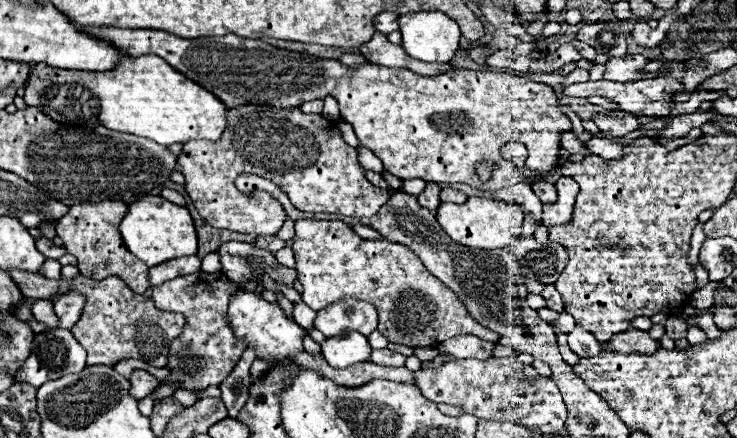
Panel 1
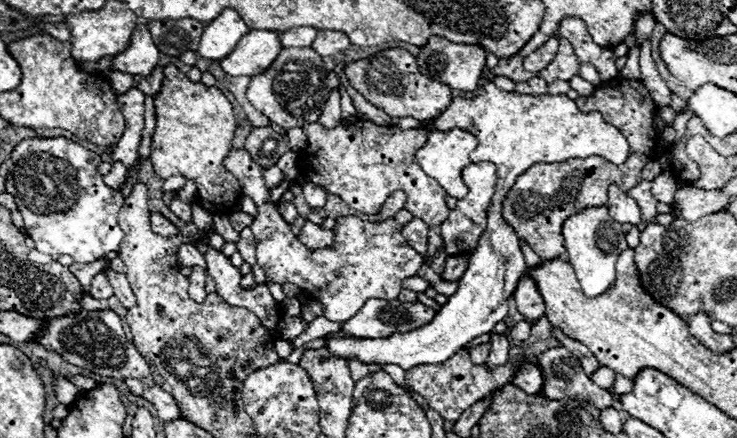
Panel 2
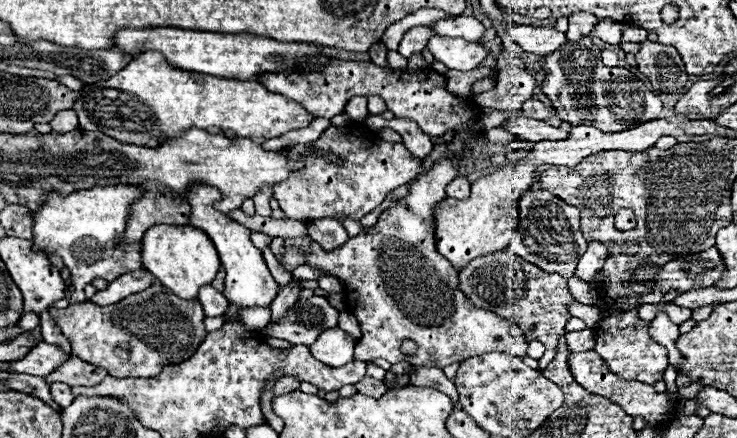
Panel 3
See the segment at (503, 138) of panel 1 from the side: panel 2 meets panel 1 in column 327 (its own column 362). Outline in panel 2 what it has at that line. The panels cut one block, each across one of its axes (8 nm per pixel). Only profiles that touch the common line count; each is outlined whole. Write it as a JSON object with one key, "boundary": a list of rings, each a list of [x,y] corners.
{"boundary":[[[402,48],[382,50],[364,60],[350,62],[344,68],[344,74],[356,92],[360,92],[370,104],[384,110],[392,118],[412,116],[418,120],[430,120],[436,114],[440,114],[452,100],[450,88],[436,80],[428,80],[424,74],[420,74],[414,56]]]}

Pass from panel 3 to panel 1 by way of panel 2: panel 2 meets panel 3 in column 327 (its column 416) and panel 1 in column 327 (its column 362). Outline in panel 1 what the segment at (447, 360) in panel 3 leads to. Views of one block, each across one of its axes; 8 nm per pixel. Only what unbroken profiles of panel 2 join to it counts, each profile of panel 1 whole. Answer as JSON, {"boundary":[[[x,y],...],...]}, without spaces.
{"boundary":[[[296,220],[296,236],[292,244],[292,252],[296,258],[296,270],[298,280],[304,286],[302,300],[312,308],[320,310],[336,300],[342,298],[358,298],[366,300],[376,306],[378,310],[378,332],[382,332],[388,342],[404,344],[408,348],[426,348],[426,346],[438,346],[444,340],[450,340],[454,336],[472,334],[486,342],[500,342],[500,336],[484,326],[480,326],[464,308],[464,304],[458,300],[458,296],[442,284],[436,276],[432,276],[420,258],[406,246],[388,242],[384,238],[378,240],[362,240],[352,232],[352,228],[340,220]]]}

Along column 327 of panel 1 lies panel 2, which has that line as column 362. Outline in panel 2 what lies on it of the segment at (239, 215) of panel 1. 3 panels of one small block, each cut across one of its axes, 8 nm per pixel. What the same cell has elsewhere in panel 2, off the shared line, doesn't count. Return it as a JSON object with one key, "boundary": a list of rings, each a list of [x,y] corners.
{"boundary":[[[340,120],[334,128],[324,128],[320,122],[312,122],[312,124],[304,124],[302,130],[308,138],[306,148],[302,150],[302,170],[306,174],[306,180],[316,186],[322,186],[328,194],[340,196],[352,210],[358,210],[364,214],[376,214],[380,210],[380,206],[384,204],[384,200],[390,196],[390,192],[402,190],[402,192],[406,192],[404,208],[408,212],[412,212],[414,218],[424,220],[428,226],[438,226],[440,222],[446,220],[446,216],[450,212],[444,202],[446,192],[436,180],[432,180],[428,174],[424,174],[424,170],[418,166],[416,156],[414,156],[416,150],[426,144],[428,132],[424,128],[400,130],[394,126],[378,126],[370,120],[354,120],[350,124],[344,124]]]}

